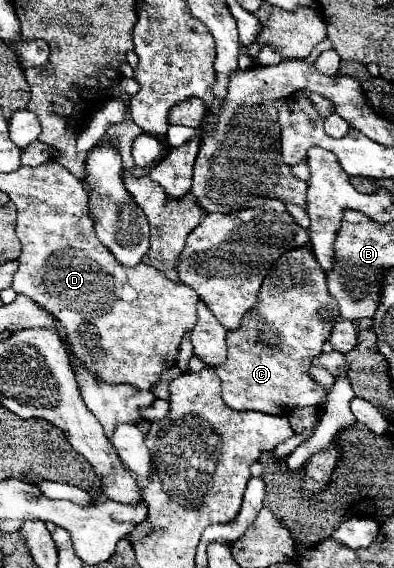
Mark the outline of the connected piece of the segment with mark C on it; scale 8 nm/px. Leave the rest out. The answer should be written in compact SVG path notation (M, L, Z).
M296 247L284 253L268 271L262 289L260 303L250 309L248 317L240 323L240 329L228 331L228 361L216 367L216 375L222 381L222 399L234 411L260 411L268 415L288 415L298 407L322 407L326 403L326 389L310 377L312 357L322 353L322 343L330 337L334 323L340 319L338 305L332 301L326 287L326 273L316 261L310 247Z

